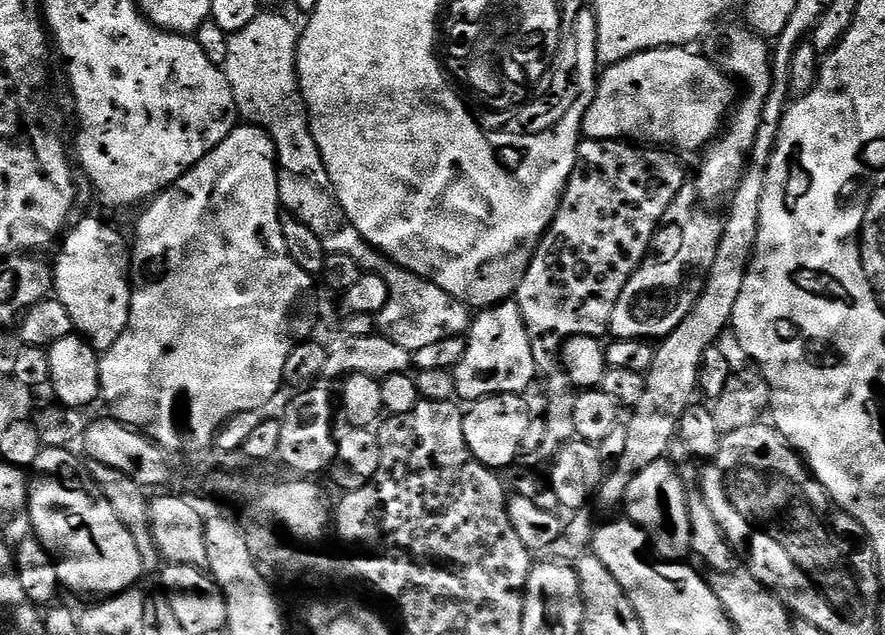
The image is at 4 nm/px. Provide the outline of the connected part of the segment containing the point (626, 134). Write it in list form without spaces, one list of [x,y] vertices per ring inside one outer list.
[[[688,46],[678,48],[651,48],[636,52],[617,64],[607,65],[600,80],[595,81],[596,93],[587,101],[582,119],[582,132],[590,140],[622,140],[647,142],[652,146],[667,146],[672,150],[685,148],[692,152],[712,143],[714,137],[725,127],[734,105],[737,103],[737,85],[733,77],[713,64],[707,56]]]

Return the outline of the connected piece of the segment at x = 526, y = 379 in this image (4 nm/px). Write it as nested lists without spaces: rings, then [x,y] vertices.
[[[509,298],[475,313],[466,333],[466,354],[456,363],[456,396],[475,402],[487,396],[527,393],[532,379],[537,379],[534,354],[526,334],[524,319],[515,299]]]

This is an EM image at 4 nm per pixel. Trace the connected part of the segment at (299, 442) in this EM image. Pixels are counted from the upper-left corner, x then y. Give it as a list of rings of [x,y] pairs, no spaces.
[[[308,386],[288,404],[284,416],[280,420],[282,426],[282,442],[278,453],[279,463],[293,468],[296,474],[312,474],[308,472],[327,473],[336,457],[337,429],[332,429],[332,419],[338,416],[338,408],[332,405],[332,396],[324,388]]]

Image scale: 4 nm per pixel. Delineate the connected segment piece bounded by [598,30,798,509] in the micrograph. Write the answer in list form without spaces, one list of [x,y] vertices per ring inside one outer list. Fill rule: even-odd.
[[[783,32],[775,41],[772,52],[772,89],[768,92],[766,106],[762,110],[762,126],[758,126],[758,138],[754,138],[750,163],[744,169],[744,177],[727,201],[728,216],[723,217],[724,233],[718,254],[714,254],[714,266],[710,266],[710,274],[704,280],[704,288],[690,314],[686,314],[680,325],[656,344],[654,362],[644,378],[642,399],[630,409],[629,416],[632,417],[626,420],[626,450],[622,450],[620,457],[614,461],[613,468],[616,469],[613,472],[611,469],[600,484],[598,501],[604,508],[619,509],[626,498],[626,490],[630,490],[630,482],[634,482],[634,478],[638,478],[646,466],[669,455],[668,447],[672,440],[674,444],[677,439],[682,414],[697,399],[702,358],[706,350],[710,350],[731,325],[734,306],[738,302],[742,282],[746,282],[748,263],[752,261],[752,251],[756,248],[768,163],[780,133],[782,118],[790,103],[790,62],[798,43],[794,32]]]

